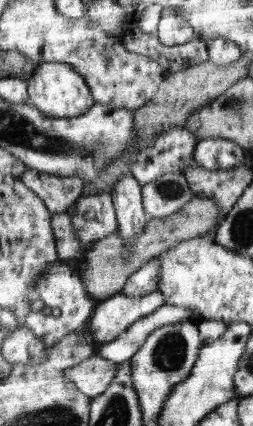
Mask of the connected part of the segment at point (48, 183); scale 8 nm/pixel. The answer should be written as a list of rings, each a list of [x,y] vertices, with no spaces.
[[[27,168],[19,180],[26,187],[42,197],[46,207],[52,214],[68,212],[79,196],[82,196],[84,180],[77,175],[59,176]]]

